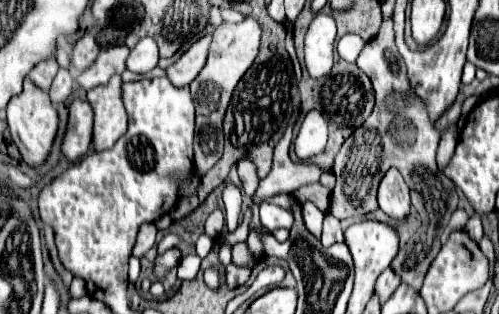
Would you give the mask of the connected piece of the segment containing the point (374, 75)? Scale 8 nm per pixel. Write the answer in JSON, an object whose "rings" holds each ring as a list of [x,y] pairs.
{"rings":[[[391,17],[381,24],[378,35],[370,43],[366,43],[364,51],[356,61],[356,65],[370,77],[374,85],[376,105],[366,125],[358,127],[350,135],[350,139],[344,141],[344,151],[338,151],[334,159],[332,171],[336,175],[336,187],[332,191],[332,203],[328,213],[338,219],[366,215],[366,209],[376,207],[374,201],[380,179],[390,167],[396,167],[410,187],[412,205],[420,213],[422,227],[406,243],[406,247],[398,251],[390,269],[400,275],[402,283],[418,291],[430,263],[440,251],[442,229],[448,225],[450,215],[458,207],[458,193],[456,185],[450,179],[442,177],[442,173],[438,173],[436,149],[440,141],[440,131],[432,125],[424,101],[416,97],[416,93],[412,93],[406,63],[396,51],[394,34]]]}

